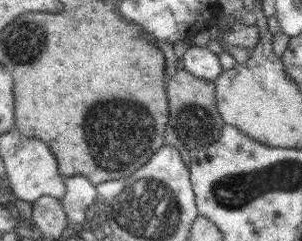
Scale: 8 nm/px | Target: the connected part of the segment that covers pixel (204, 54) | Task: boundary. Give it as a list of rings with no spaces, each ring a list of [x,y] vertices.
[[[190,45],[183,58],[184,69],[200,79],[215,82],[216,78],[223,72],[218,56],[212,53],[208,47]]]

